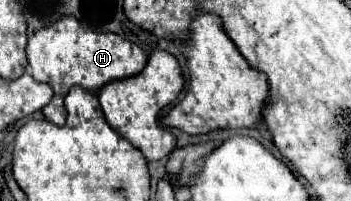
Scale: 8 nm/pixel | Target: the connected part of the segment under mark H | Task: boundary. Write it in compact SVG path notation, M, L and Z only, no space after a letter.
M75 17L61 19L51 27L43 27L35 31L27 43L27 59L29 59L29 67L27 67L29 73L37 81L49 83L55 91L53 99L41 109L45 119L55 125L65 123L67 111L63 107L63 99L73 85L79 85L87 91L99 91L105 83L113 79L137 75L147 63L147 55L139 45L119 37L117 33L91 31L83 27Z

